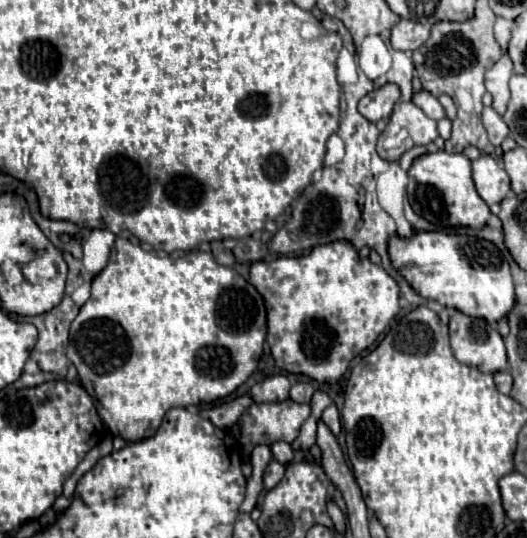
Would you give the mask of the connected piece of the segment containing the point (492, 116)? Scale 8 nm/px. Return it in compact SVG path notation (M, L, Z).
M485 107L485 109L483 109L481 121L483 121L483 127L487 129L489 141L491 141L493 145L501 145L501 141L509 135L509 129L507 129L503 117L501 117L499 113L495 113L491 107Z

